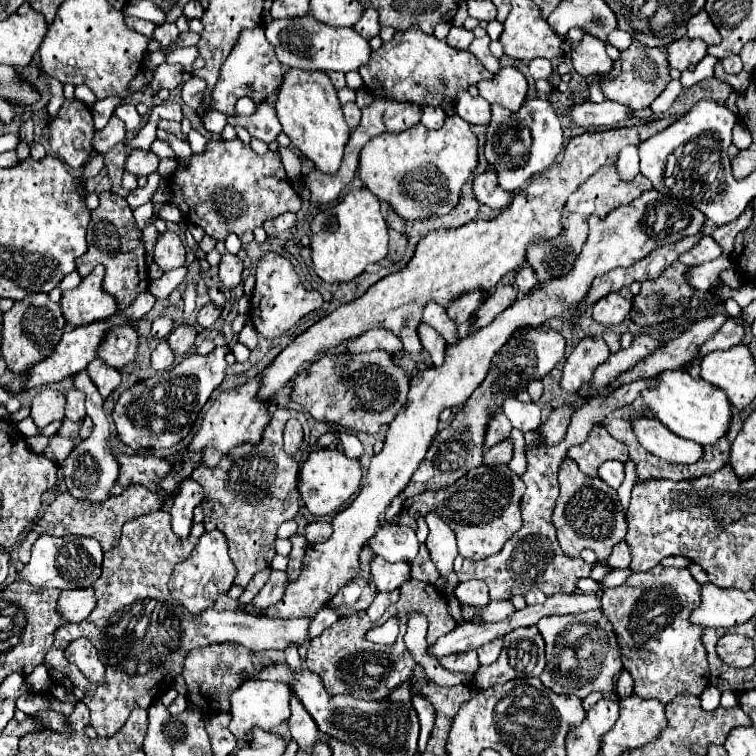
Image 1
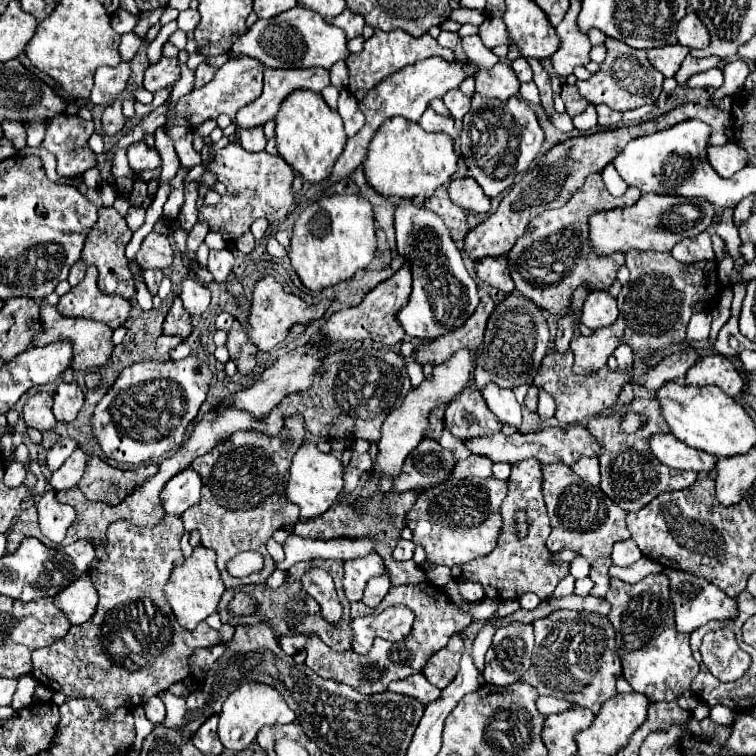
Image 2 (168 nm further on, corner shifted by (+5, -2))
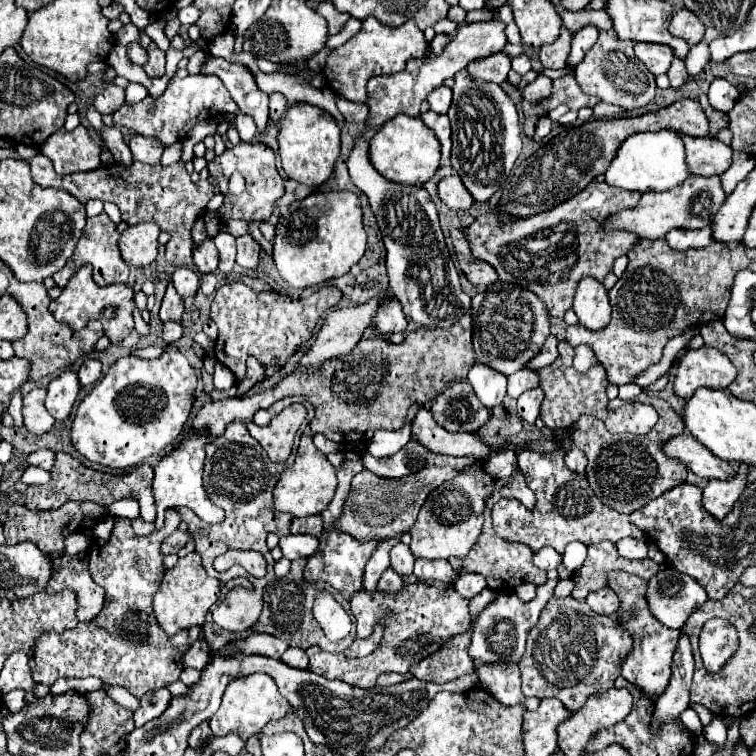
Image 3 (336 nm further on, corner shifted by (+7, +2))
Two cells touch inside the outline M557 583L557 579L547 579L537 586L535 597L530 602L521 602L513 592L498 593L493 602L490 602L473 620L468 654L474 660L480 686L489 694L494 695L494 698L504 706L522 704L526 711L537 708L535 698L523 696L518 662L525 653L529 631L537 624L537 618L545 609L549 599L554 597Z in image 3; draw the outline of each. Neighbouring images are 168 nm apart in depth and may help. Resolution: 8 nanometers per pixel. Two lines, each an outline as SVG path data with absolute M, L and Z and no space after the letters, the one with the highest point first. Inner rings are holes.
M547 579L543 584L536 587L536 594L530 602L521 602L515 593L498 593L497 597L490 602L485 609L473 620L472 623L472 638L468 649L468 654L474 661L483 662L485 664L491 662L520 662L525 653L526 639L529 631L537 624L537 618L541 615L543 609L549 602L551 597L554 597L554 589L558 583L557 579Z
M474 661L480 686L494 695L504 706L522 704L526 711L535 710L535 698L523 696L521 689L520 669L516 662L483 662Z

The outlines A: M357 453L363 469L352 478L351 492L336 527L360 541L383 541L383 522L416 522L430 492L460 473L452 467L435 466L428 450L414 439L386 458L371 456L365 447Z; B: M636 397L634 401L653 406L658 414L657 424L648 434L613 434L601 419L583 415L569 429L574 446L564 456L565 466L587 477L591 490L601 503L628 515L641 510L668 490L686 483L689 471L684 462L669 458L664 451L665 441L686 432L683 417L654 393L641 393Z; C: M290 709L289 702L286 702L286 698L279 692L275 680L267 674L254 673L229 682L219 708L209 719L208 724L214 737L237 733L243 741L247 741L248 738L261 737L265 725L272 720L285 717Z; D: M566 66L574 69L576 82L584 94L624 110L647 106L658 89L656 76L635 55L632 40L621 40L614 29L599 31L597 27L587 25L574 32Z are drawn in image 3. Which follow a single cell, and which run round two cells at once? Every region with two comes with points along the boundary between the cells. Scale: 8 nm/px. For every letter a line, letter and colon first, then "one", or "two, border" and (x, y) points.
A: two, border (430, 459), (417, 471), (408, 473), (403, 477), (385, 478), (363, 468)
B: two, border (574, 444), (585, 456), (584, 475)
C: one
D: two, border (600, 31), (595, 41), (582, 57), (582, 60), (573, 68)

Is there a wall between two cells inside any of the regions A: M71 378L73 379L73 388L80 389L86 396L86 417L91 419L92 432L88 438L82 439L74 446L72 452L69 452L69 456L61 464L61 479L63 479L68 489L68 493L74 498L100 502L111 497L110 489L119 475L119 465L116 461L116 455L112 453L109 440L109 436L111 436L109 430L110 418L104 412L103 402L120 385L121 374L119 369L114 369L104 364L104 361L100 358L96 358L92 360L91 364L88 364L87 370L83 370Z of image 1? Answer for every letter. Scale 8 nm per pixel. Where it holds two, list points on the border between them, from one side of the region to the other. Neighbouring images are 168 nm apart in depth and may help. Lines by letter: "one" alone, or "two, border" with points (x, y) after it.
A: two, border (87, 370), (86, 373), (89, 379), (103, 399)

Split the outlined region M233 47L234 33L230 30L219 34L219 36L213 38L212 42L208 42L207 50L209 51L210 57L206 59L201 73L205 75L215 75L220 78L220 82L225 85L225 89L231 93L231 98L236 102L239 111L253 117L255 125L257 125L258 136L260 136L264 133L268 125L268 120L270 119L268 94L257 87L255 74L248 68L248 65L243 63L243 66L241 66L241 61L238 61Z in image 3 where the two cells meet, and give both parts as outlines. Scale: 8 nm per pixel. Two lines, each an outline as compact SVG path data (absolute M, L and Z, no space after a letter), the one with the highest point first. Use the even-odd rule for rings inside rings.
M228 30L213 38L212 42L208 42L207 50L210 56L224 58L232 63L236 63L238 57L235 55L233 47L234 33Z
M210 56L206 59L201 73L220 78L225 89L231 93L231 98L236 102L239 111L253 117L260 136L270 119L268 94L257 87L255 74L248 65L243 63L241 66L240 62L232 63L224 58Z

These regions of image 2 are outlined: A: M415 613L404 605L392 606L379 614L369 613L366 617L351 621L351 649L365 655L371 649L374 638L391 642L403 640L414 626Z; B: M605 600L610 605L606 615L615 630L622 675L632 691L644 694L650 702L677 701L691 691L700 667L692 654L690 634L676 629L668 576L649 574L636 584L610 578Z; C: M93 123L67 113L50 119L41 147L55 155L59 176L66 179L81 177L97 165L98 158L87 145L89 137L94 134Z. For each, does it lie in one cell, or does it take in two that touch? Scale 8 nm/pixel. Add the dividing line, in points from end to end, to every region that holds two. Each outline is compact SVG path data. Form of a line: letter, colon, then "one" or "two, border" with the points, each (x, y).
A: one
B: one
C: one

